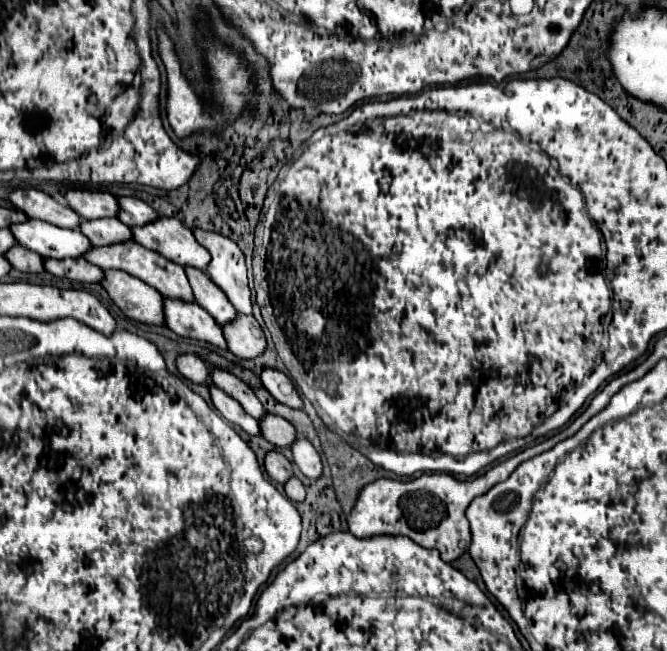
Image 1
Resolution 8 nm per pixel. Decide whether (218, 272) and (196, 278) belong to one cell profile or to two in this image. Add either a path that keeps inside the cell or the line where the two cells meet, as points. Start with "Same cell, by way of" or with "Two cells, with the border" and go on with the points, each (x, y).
Two cells, with the border (206, 272), (208, 277), (224, 291), (230, 303), (236, 308), (237, 313)

